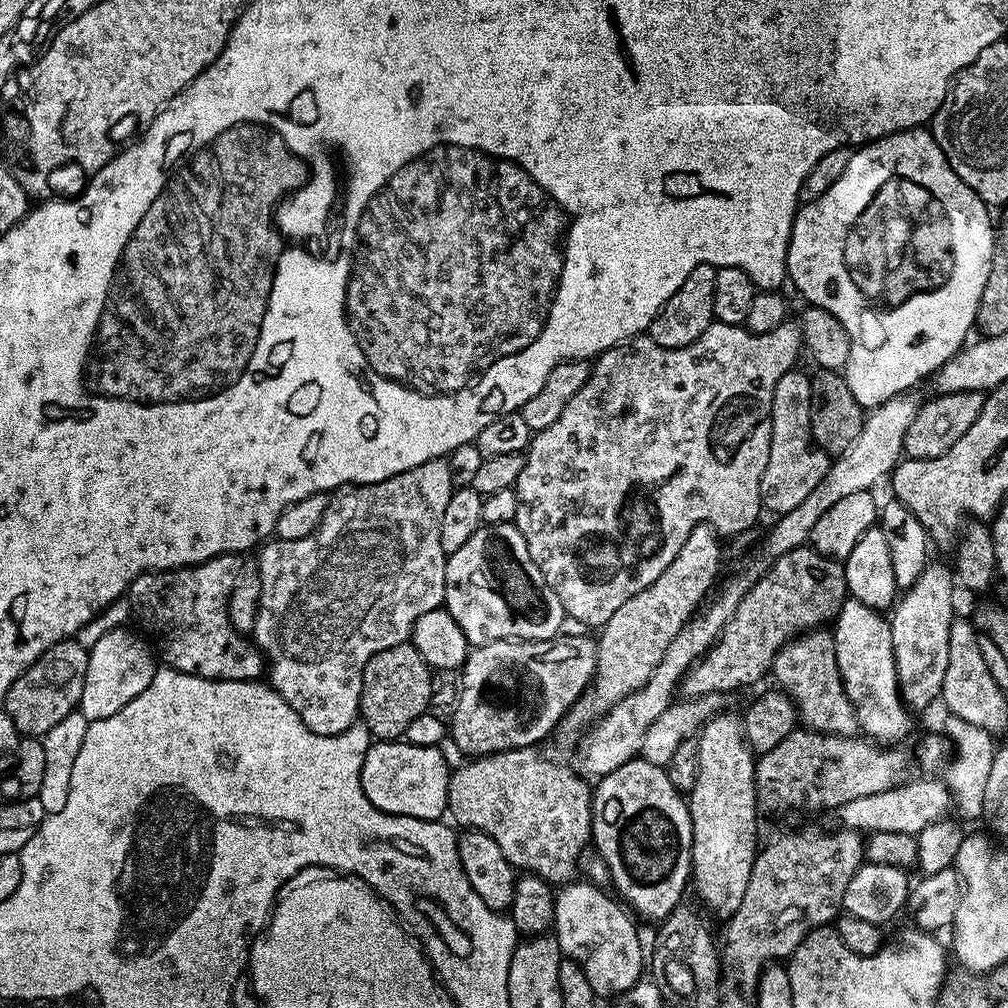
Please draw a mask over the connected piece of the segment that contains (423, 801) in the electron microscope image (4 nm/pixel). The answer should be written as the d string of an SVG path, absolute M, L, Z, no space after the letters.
M376 740L369 743L366 758L361 760L362 792L384 814L436 822L448 812L448 760L437 746L414 746L407 740Z

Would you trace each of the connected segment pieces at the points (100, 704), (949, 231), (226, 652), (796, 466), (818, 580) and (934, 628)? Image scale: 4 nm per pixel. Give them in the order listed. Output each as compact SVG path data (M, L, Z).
M112 628L102 633L88 648L86 686L82 686L78 710L89 722L110 718L110 714L118 714L126 702L134 702L134 698L138 698L138 694L150 686L158 670L158 660L149 641L143 635L133 632L127 632L124 628Z
M924 126L892 132L881 140L857 147L842 178L838 178L838 182L834 182L834 186L830 186L830 190L826 190L822 198L799 205L788 239L788 280L808 299L807 303L811 307L826 310L834 314L838 322L842 322L850 338L850 358L846 358L842 375L846 386L850 386L850 394L854 394L854 402L858 402L860 408L873 410L888 400L907 393L919 380L927 381L955 352L965 347L969 339L968 331L973 331L976 322L978 302L982 302L982 290L986 287L986 277L990 275L994 255L994 220L988 217L988 212L989 205L970 186L966 186L966 182L962 182L958 174L954 174L946 154L942 154L931 131Z
M231 552L215 556L201 564L191 564L188 568L174 568L170 572L144 572L134 578L134 582L128 587L126 601L128 600L137 622L140 623L139 631L147 637L151 647L167 667L203 680L256 682L265 675L265 657L247 635L234 630L228 613L230 594L236 585L241 563L241 557Z
M800 371L782 374L782 378L778 378L778 386L774 386L770 458L766 458L766 470L762 470L760 503L776 516L789 513L794 506L801 505L825 478L830 465L829 453L823 452L812 438L812 382L807 371Z
M811 546L795 548L771 561L738 604L734 618L726 624L719 640L682 681L685 697L711 692L731 694L756 684L771 669L772 659L783 644L797 636L835 621L848 596L848 583L841 561L818 554Z
M930 562L918 576L918 582L903 591L890 612L900 697L912 710L928 708L942 696L942 682L950 662L950 626L957 615L952 584L954 588L953 569Z

